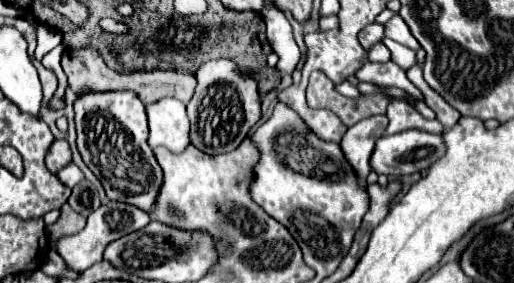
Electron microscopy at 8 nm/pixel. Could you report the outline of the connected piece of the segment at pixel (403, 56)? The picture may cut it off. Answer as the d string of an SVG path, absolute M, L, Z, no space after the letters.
M384 37L382 43L390 49L390 53L392 53L392 61L394 61L396 65L400 65L402 69L408 69L408 67L416 65L416 53L414 53L410 47L400 45L400 43L396 43L396 41L388 39L388 37Z

